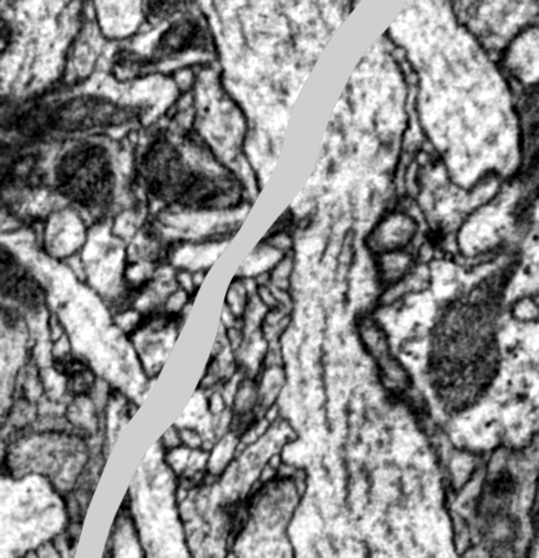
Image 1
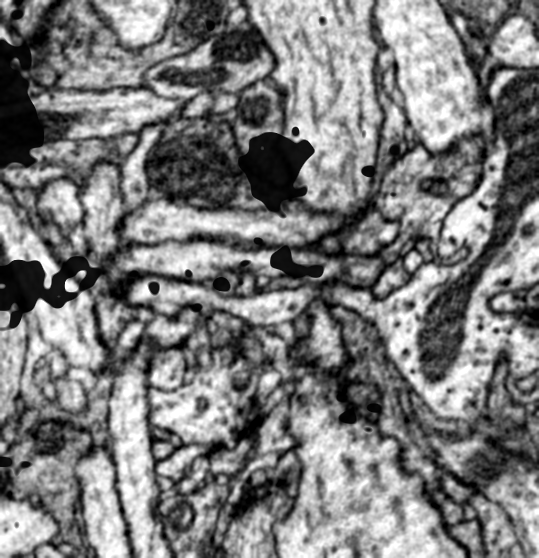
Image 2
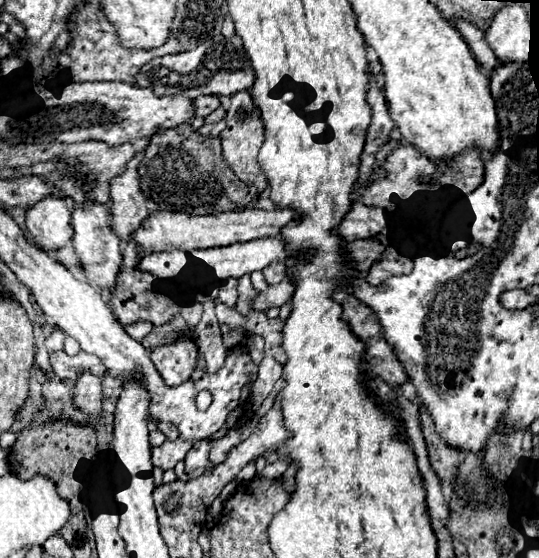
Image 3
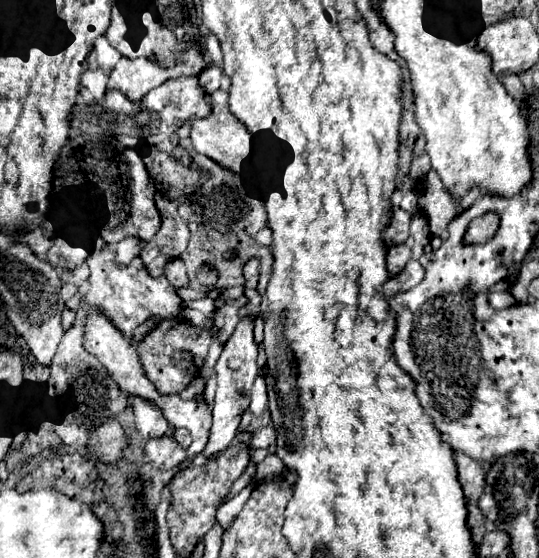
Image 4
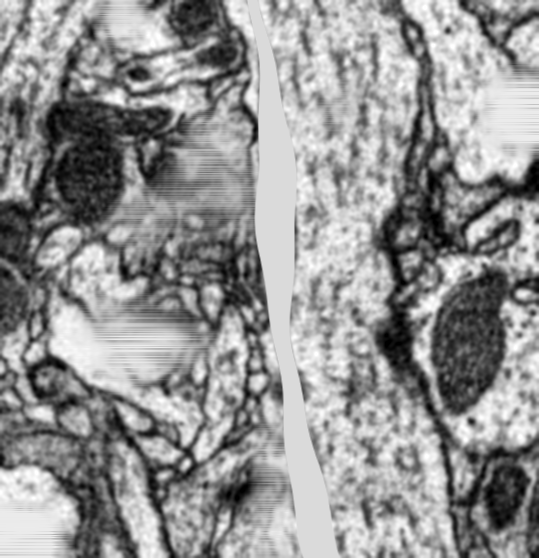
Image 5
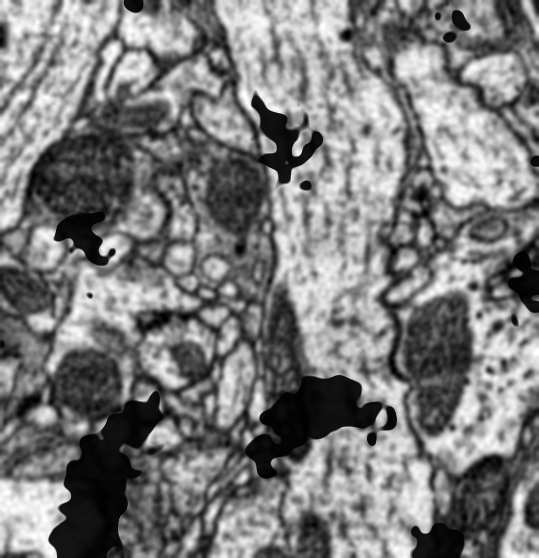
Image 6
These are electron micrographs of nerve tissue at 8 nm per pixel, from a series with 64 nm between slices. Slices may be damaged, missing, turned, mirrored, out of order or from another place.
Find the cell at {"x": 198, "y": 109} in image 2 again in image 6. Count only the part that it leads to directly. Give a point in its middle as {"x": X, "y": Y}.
{"x": 218, "y": 57}

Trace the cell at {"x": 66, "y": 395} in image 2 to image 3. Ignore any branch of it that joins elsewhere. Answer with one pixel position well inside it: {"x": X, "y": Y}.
{"x": 88, "y": 388}

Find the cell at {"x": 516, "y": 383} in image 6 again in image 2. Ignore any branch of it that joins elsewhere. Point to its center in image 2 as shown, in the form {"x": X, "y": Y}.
{"x": 437, "y": 324}

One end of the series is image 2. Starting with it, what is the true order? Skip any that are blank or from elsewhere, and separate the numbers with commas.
2, 3, 1, 5, 4, 6

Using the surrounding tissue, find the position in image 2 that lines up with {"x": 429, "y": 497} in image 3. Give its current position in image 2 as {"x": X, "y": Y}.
{"x": 434, "y": 472}

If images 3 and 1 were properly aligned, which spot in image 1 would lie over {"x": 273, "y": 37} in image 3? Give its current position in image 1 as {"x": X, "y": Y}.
{"x": 250, "y": 16}

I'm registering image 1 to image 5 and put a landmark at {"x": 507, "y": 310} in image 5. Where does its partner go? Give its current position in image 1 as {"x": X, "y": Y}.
{"x": 504, "y": 326}

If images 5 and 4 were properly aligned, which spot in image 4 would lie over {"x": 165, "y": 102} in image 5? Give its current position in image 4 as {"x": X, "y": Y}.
{"x": 155, "y": 105}

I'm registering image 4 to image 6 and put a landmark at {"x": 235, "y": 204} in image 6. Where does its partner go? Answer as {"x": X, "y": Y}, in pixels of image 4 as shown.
{"x": 224, "y": 215}

